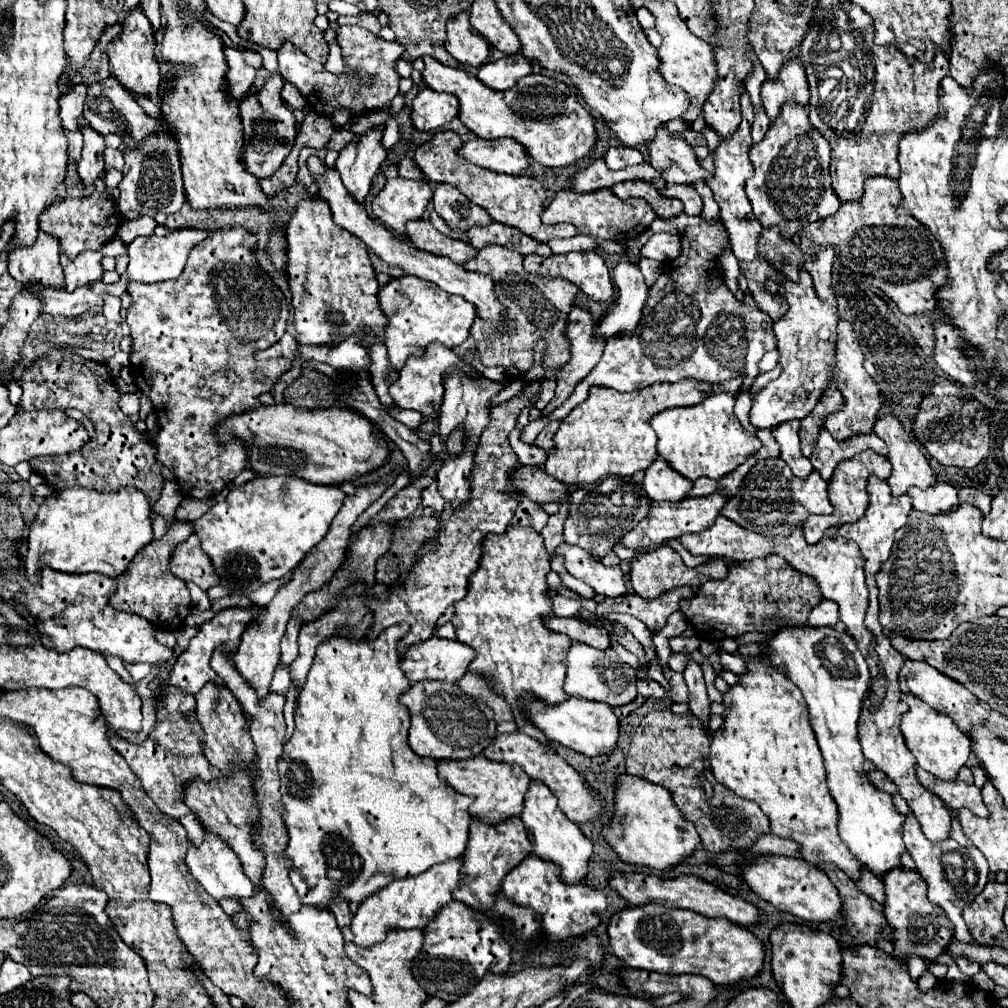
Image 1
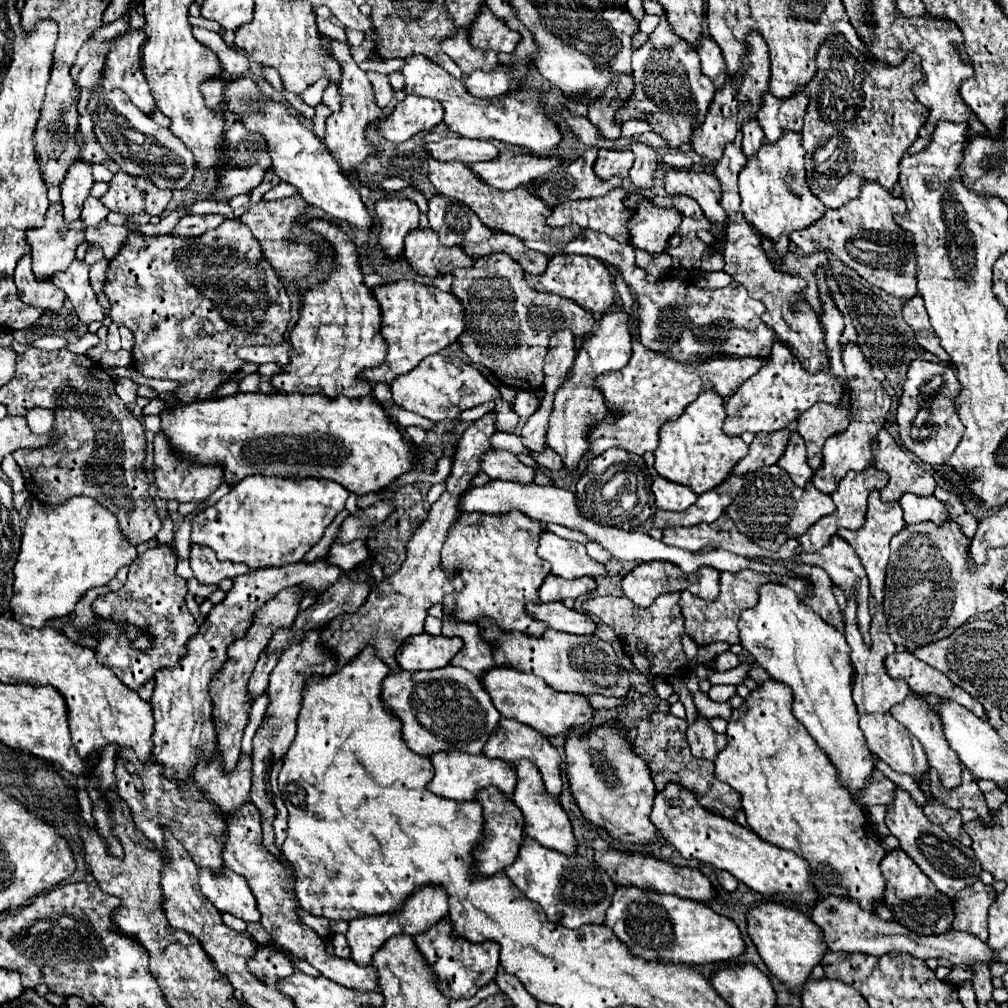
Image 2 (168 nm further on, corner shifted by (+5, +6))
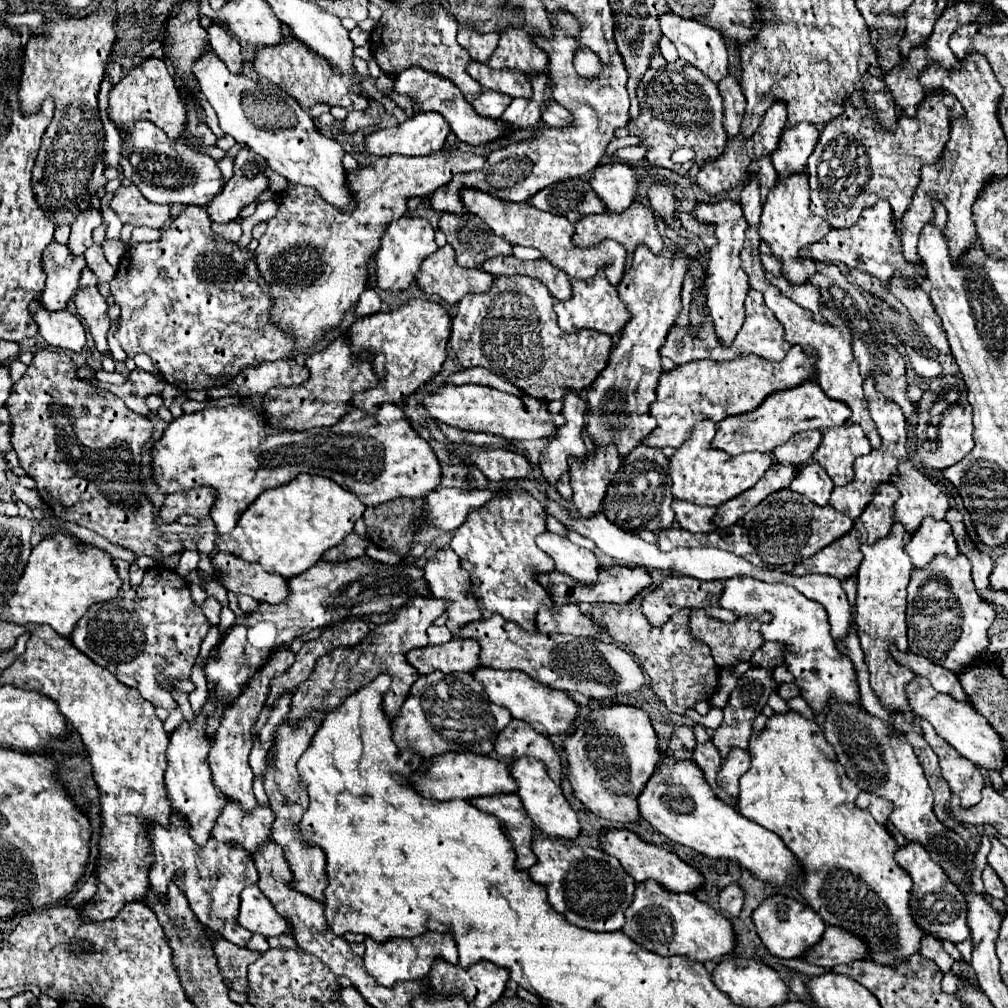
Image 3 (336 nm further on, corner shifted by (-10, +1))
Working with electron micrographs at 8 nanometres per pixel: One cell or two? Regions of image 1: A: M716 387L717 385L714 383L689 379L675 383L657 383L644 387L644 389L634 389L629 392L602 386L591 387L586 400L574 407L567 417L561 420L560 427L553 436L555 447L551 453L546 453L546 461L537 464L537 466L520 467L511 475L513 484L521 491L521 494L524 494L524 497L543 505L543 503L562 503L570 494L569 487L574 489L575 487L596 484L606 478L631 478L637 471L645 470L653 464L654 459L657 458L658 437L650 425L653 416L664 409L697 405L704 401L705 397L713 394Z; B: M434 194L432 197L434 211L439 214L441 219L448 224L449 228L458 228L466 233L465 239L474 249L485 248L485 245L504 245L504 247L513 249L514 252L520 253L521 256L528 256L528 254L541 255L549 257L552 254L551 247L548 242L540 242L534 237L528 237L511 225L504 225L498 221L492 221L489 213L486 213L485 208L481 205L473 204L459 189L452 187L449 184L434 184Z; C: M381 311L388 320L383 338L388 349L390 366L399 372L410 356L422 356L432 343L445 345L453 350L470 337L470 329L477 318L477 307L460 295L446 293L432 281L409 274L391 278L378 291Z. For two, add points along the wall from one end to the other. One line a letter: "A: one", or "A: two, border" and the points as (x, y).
A: two, border (535, 467), (540, 468), (546, 474), (557, 478), (569, 486)
B: two, border (491, 221), (487, 224), (476, 224), (465, 232)
C: one

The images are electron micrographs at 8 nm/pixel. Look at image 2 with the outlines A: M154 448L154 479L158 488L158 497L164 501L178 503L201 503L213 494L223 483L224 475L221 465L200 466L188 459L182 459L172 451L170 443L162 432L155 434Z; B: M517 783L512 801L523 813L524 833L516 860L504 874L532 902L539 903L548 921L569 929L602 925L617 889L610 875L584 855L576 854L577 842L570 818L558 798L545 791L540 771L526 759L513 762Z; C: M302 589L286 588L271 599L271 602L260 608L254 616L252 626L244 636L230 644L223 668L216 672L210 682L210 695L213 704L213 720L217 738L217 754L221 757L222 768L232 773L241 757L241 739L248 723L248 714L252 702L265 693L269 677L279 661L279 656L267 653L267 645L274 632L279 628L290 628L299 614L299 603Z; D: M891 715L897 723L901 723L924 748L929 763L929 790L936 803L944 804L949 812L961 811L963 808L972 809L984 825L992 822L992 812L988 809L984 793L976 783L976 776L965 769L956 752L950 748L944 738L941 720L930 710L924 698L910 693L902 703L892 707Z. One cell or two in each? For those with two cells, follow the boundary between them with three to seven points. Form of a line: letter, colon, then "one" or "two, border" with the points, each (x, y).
A: one
B: two, border (525, 836), (531, 836), (553, 850), (559, 850), (565, 854), (575, 854)
C: two, border (265, 651), (260, 654), (255, 662), (246, 685), (247, 696), (252, 701)
D: two, border (964, 767), (960, 773), (960, 784), (954, 788), (945, 786), (936, 772), (930, 769)

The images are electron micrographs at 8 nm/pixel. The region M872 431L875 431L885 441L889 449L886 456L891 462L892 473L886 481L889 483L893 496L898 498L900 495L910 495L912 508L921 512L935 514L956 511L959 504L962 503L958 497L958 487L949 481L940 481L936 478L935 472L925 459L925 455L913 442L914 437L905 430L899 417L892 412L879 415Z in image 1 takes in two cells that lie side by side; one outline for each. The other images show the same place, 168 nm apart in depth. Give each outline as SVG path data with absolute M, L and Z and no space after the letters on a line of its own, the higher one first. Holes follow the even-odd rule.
M892 412L879 415L872 431L875 431L885 441L889 449L886 456L891 462L892 473L886 481L889 483L893 496L898 498L900 495L907 494L910 488L928 489L931 485L934 485L936 481L935 472L933 472L927 459L925 459L925 455L921 453L919 446L913 442L914 437L905 430L899 417Z
M938 478L928 489L910 488L907 495L912 500L912 508L932 514L956 511L962 503L958 497L958 487Z

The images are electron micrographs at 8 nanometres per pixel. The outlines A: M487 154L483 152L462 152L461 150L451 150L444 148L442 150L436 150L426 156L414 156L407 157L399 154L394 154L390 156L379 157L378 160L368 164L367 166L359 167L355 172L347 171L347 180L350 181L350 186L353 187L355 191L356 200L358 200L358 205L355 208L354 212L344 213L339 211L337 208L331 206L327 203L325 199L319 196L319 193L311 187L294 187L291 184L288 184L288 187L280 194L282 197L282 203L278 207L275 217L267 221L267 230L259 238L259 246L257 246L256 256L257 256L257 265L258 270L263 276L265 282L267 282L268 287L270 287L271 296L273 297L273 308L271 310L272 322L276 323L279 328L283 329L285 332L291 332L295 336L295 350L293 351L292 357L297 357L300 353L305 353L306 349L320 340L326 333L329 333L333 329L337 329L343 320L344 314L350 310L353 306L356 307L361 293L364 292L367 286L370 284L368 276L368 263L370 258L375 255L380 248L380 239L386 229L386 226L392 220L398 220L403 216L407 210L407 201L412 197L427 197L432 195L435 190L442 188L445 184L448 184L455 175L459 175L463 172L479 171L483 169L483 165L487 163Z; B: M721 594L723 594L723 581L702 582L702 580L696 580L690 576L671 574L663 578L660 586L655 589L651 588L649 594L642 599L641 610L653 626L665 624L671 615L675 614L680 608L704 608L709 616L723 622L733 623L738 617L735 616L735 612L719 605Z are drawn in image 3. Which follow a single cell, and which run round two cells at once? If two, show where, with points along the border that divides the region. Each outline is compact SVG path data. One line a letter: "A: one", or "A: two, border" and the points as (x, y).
A: one
B: one

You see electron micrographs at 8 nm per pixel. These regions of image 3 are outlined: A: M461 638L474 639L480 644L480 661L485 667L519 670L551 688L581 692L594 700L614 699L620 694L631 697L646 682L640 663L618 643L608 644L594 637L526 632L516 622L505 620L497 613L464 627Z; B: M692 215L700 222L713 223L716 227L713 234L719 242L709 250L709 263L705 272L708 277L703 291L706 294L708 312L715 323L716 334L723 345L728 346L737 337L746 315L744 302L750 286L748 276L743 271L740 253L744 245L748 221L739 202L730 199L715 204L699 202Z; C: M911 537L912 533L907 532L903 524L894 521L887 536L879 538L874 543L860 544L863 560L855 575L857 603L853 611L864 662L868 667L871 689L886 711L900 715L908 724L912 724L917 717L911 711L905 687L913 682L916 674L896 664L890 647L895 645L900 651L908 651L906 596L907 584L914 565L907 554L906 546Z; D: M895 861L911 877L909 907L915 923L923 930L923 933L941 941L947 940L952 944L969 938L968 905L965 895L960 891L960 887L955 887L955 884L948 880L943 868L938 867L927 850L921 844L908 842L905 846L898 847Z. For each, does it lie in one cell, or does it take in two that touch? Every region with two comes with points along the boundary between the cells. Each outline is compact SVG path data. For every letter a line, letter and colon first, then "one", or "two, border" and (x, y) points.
A: one
B: one
C: one
D: one

